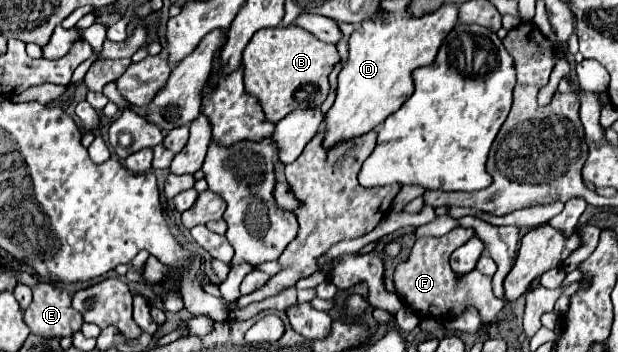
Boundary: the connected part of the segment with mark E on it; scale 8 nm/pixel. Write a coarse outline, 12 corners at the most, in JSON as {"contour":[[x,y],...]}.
{"contour":[[58,284],[32,286],[26,326],[40,336],[72,336],[84,318]]}

